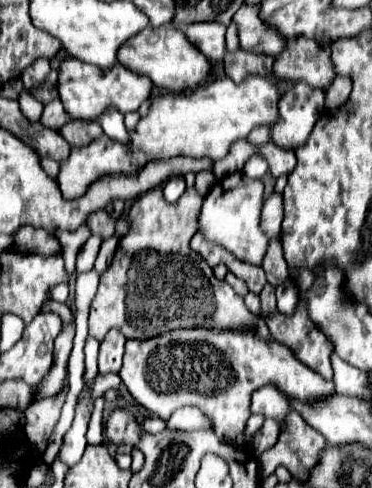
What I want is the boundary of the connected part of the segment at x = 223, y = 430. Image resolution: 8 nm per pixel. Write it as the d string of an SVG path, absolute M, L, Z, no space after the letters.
M174 330L166 336L158 336L144 342L126 342L124 352L124 364L118 372L122 378L122 384L128 388L128 392L134 396L134 400L156 414L158 418L166 420L174 410L182 406L196 406L202 410L202 414L210 420L212 430L216 432L218 440L224 444L232 444L236 448L246 446L244 430L246 422L250 418L250 394L266 384L278 386L288 396L300 398L300 400L314 400L322 398L326 394L334 392L332 382L326 382L320 374L312 372L308 366L298 362L294 354L274 342L274 340L262 340L250 332L220 332L220 330Z

